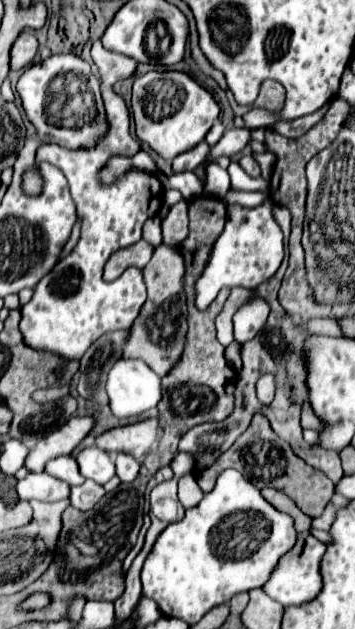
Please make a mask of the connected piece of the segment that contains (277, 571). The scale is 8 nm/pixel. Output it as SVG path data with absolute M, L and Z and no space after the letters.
M302 532L298 536L296 546L282 556L278 566L274 568L270 580L262 586L266 594L270 594L274 600L278 600L282 606L298 606L298 604L308 604L318 596L318 590L322 590L322 574L320 574L320 564L322 556L326 554L326 544L316 540L310 532Z

